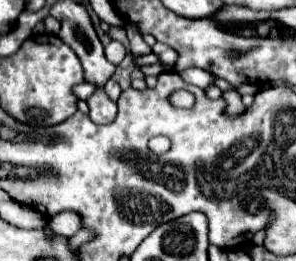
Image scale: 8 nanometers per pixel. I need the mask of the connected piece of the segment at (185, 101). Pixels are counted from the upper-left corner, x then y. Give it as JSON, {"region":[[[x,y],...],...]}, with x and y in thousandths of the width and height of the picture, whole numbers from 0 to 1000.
{"region":[[[595,349],[574,368],[571,383],[588,406],[608,414],[649,410],[659,391],[655,368],[635,349]]]}

